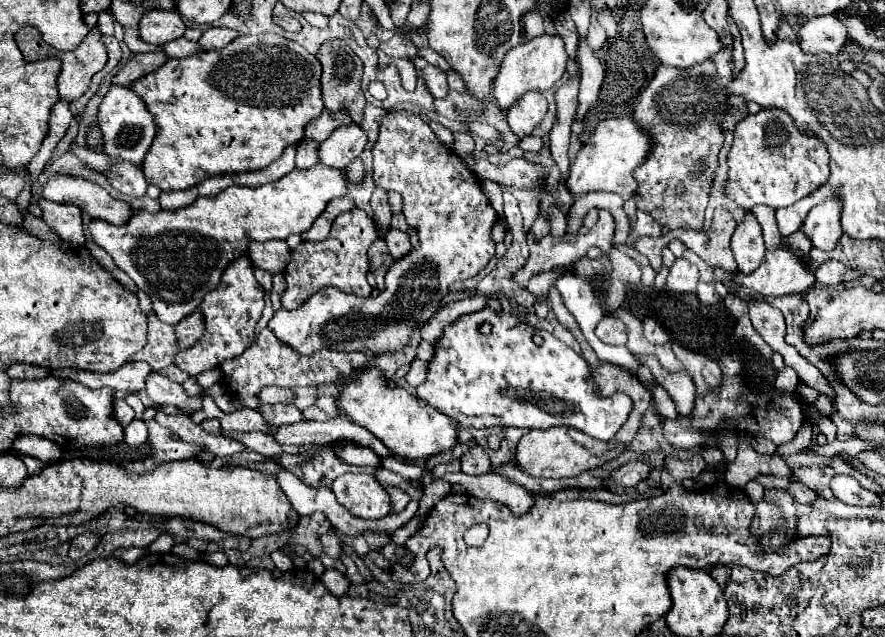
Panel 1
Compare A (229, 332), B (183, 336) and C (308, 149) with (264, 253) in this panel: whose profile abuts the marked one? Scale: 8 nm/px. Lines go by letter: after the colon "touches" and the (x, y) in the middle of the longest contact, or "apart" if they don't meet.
A: touches (251, 261)
B: apart
C: apart

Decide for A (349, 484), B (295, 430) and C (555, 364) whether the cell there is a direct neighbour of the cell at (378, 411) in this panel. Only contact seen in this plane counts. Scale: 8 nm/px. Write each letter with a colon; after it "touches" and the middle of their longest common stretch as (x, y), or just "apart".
A: apart
B: touches (372, 434)
C: touches (438, 411)

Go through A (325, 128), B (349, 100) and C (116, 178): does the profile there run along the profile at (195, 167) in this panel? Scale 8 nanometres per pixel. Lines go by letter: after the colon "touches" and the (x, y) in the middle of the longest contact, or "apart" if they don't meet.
A: touches (309, 121)
B: touches (319, 81)
C: touches (144, 175)

